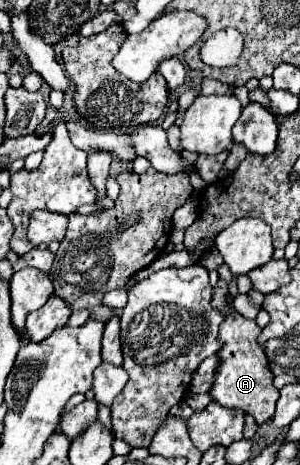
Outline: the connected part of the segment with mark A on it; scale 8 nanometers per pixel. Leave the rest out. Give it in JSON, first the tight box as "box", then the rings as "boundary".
{"box":[210,278,278,424],"boundary":[[[218,278],[218,284],[214,286],[214,300],[212,306],[224,316],[224,322],[220,324],[218,340],[222,342],[222,348],[218,350],[218,364],[214,372],[214,384],[210,388],[212,400],[220,402],[226,408],[240,408],[256,418],[258,424],[266,422],[274,414],[274,406],[278,400],[278,390],[272,384],[272,372],[268,370],[268,360],[264,354],[264,348],[258,344],[260,326],[256,320],[248,320],[242,314],[238,314],[232,306],[228,306],[228,284]]]}

